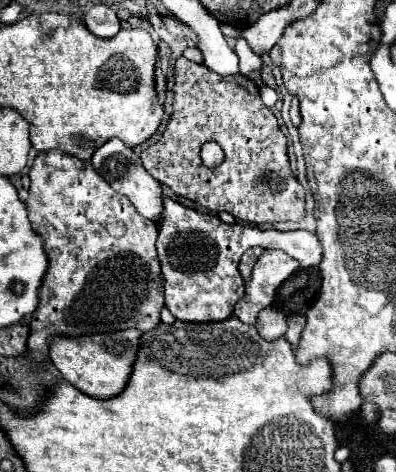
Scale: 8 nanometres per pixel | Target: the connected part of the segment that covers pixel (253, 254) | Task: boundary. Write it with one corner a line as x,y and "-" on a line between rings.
254,247
248,249
244,256
242,256
242,260
240,260
240,274
242,274
242,278
248,282
250,280
250,274
252,274
252,268
254,268
254,264
256,264
256,260
258,260
259,256
264,250
260,247

